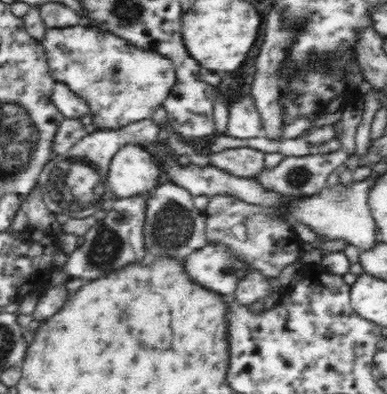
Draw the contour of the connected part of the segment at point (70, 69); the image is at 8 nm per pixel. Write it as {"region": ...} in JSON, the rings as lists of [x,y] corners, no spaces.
{"region":[[[53,27],[42,38],[42,47],[49,62],[52,78],[64,84],[69,90],[83,98],[90,107],[90,113],[97,129],[119,130],[130,123],[151,117],[169,96],[177,81],[176,70],[171,60],[153,50],[141,50],[125,39],[116,37],[98,27]]]}

